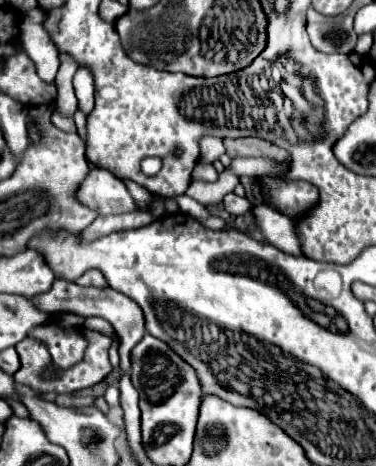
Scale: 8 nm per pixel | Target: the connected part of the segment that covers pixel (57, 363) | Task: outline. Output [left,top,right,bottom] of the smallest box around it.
[29,324,87,372]

